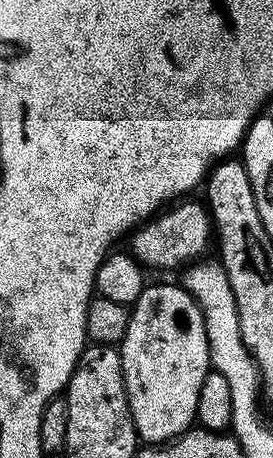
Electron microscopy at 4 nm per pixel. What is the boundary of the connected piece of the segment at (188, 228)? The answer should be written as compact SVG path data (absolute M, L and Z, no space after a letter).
M183 199L164 208L154 219L134 230L135 238L129 246L136 261L148 270L175 269L198 262L204 256L207 244L213 241L213 226L206 204Z

